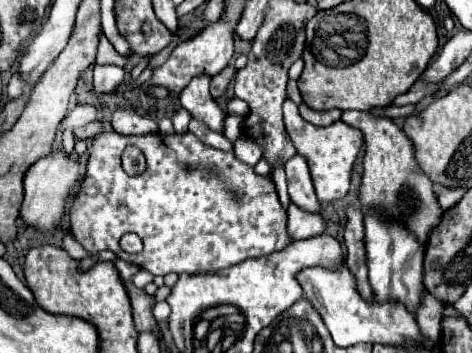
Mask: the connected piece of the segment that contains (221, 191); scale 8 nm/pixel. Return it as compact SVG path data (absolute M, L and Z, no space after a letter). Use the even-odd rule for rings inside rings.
M102 132L94 138L88 154L90 158L86 176L70 208L70 232L90 254L112 250L118 258L132 262L152 272L154 276L166 276L170 272L200 274L228 268L246 258L272 254L292 242L286 230L288 214L278 200L272 178L258 176L254 168L240 162L234 152L206 146L192 132L144 136L120 136L116 132ZM130 144L138 146L146 156L144 174L128 176L120 166L120 154ZM126 232L134 232L142 238L144 250L140 254L126 254L120 248L118 242Z

